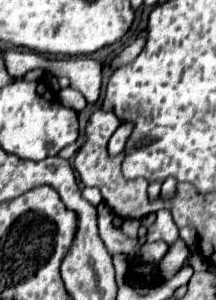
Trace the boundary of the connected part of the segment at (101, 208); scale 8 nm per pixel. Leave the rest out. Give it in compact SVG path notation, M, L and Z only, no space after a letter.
M101 202L97 206L97 212L99 212L99 234L101 234L101 240L105 242L105 248L109 250L111 256L115 256L115 254L129 254L129 252L137 250L139 238L129 238L127 234L123 234L121 230L115 230L111 226L113 214L109 212L107 204Z

